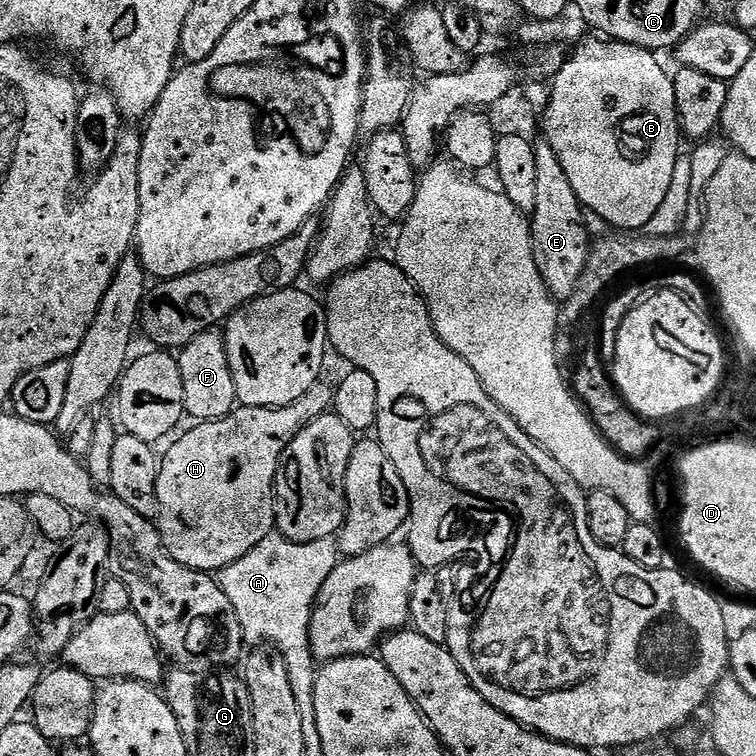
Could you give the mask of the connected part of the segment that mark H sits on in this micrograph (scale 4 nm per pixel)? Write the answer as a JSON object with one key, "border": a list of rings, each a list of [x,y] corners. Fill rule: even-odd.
{"border":[[[317,382],[314,386],[310,386],[310,390],[306,390],[306,394],[302,394],[302,398],[290,402],[284,408],[246,408],[240,406],[226,418],[197,423],[192,426],[196,428],[190,429],[181,440],[173,439],[171,441],[173,444],[169,446],[168,453],[165,456],[163,453],[160,460],[160,473],[156,483],[158,486],[158,527],[165,550],[179,564],[192,568],[196,572],[219,573],[221,569],[238,562],[240,558],[250,553],[254,546],[258,546],[267,535],[274,532],[276,528],[276,471],[280,465],[280,456],[286,450],[286,446],[292,444],[292,439],[302,430],[306,430],[306,426],[310,426],[310,422],[314,422],[319,416],[329,415],[334,404],[334,388],[331,383],[329,385],[324,383]]]}

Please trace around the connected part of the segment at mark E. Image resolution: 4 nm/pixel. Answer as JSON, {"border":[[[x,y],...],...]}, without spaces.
{"border":[[[543,138],[537,139],[535,146],[534,163],[538,179],[536,205],[530,213],[532,253],[538,274],[542,274],[542,282],[548,288],[548,295],[557,302],[563,302],[576,292],[588,265],[590,233],[584,225],[585,209],[574,194],[574,186],[570,186],[570,178],[566,178],[566,170],[562,170],[558,154],[554,154],[552,147]]]}

